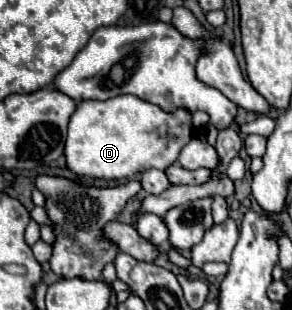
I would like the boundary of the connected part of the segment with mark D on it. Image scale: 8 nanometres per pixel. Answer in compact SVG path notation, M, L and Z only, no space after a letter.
M129 95L113 97L113 101L81 101L69 119L69 133L65 141L67 169L75 175L85 175L91 179L131 179L147 169L167 169L173 165L181 147L193 137L197 137L197 131L191 129L191 113L185 113L183 109L177 113L161 113L157 105L137 101L137 97Z

